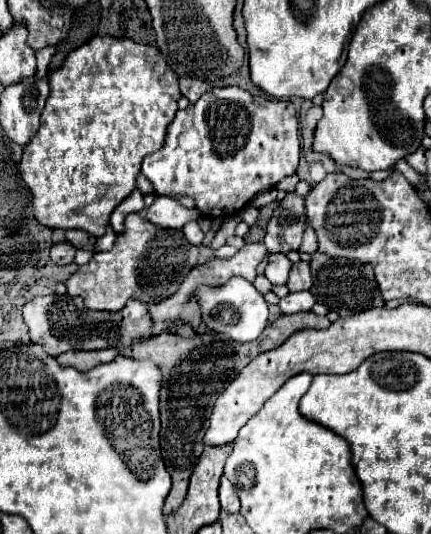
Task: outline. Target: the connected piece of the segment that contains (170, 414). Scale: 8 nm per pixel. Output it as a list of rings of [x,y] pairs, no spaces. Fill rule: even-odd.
[[[306,311],[296,315],[280,315],[262,331],[258,341],[252,343],[234,343],[226,335],[216,333],[200,333],[194,337],[160,333],[132,345],[132,357],[140,359],[150,357],[162,371],[164,379],[160,389],[160,415],[162,415],[160,445],[162,445],[162,459],[172,475],[172,491],[164,503],[164,515],[170,515],[174,509],[178,509],[188,493],[188,479],[204,451],[202,437],[208,429],[212,405],[220,395],[220,391],[226,387],[226,383],[234,379],[238,371],[244,365],[248,365],[252,357],[282,345],[292,333],[302,329],[326,329],[326,327],[330,327],[328,317],[318,317],[316,313]]]

